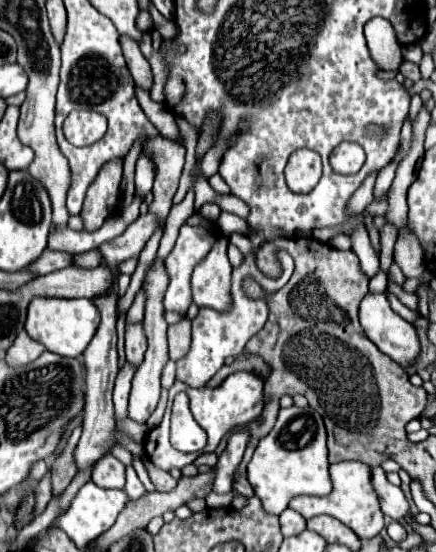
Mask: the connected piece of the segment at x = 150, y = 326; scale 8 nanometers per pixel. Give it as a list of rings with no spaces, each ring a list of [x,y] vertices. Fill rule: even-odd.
[[[155,262],[151,266],[151,270],[147,272],[145,276],[145,282],[143,282],[143,288],[147,290],[147,306],[145,306],[145,334],[147,334],[147,342],[149,342],[149,348],[145,352],[145,360],[143,364],[139,366],[139,370],[135,372],[135,378],[133,378],[133,388],[131,388],[131,396],[129,396],[129,418],[135,420],[135,422],[147,422],[147,418],[151,416],[151,412],[157,408],[157,402],[159,402],[159,390],[161,390],[161,370],[167,362],[167,322],[163,318],[163,292],[165,292],[165,286],[167,286],[167,272],[165,272],[165,266],[163,262]]]

